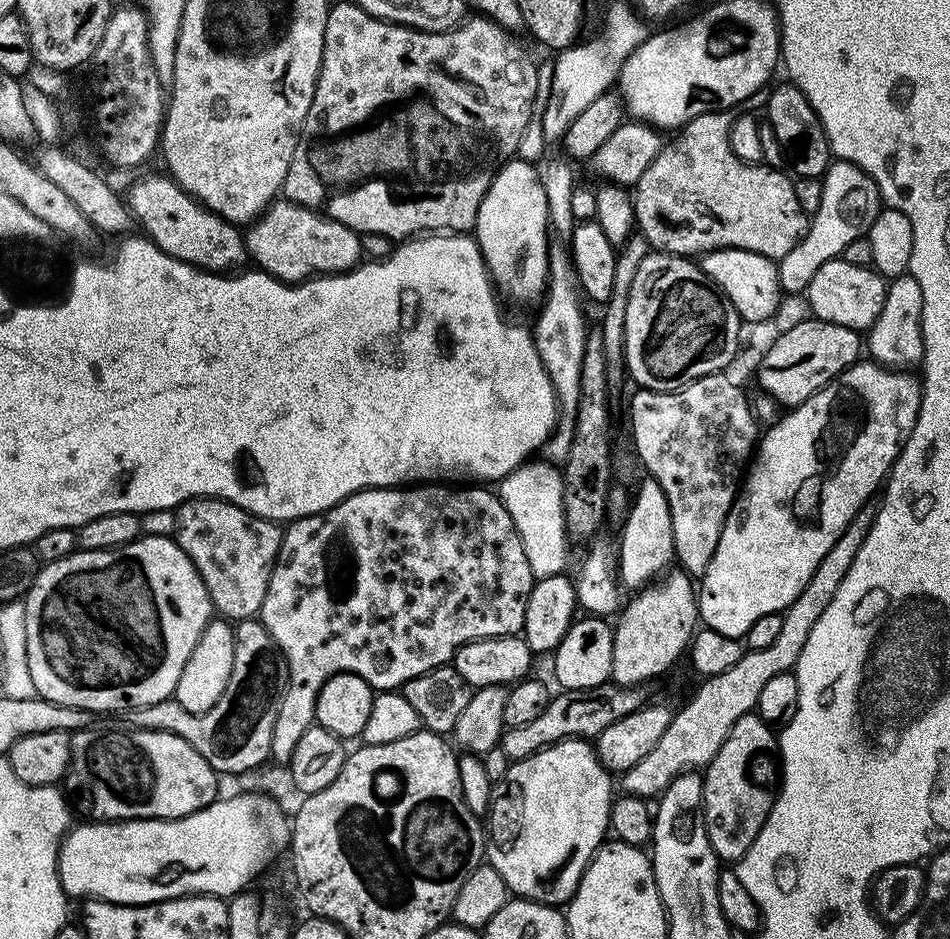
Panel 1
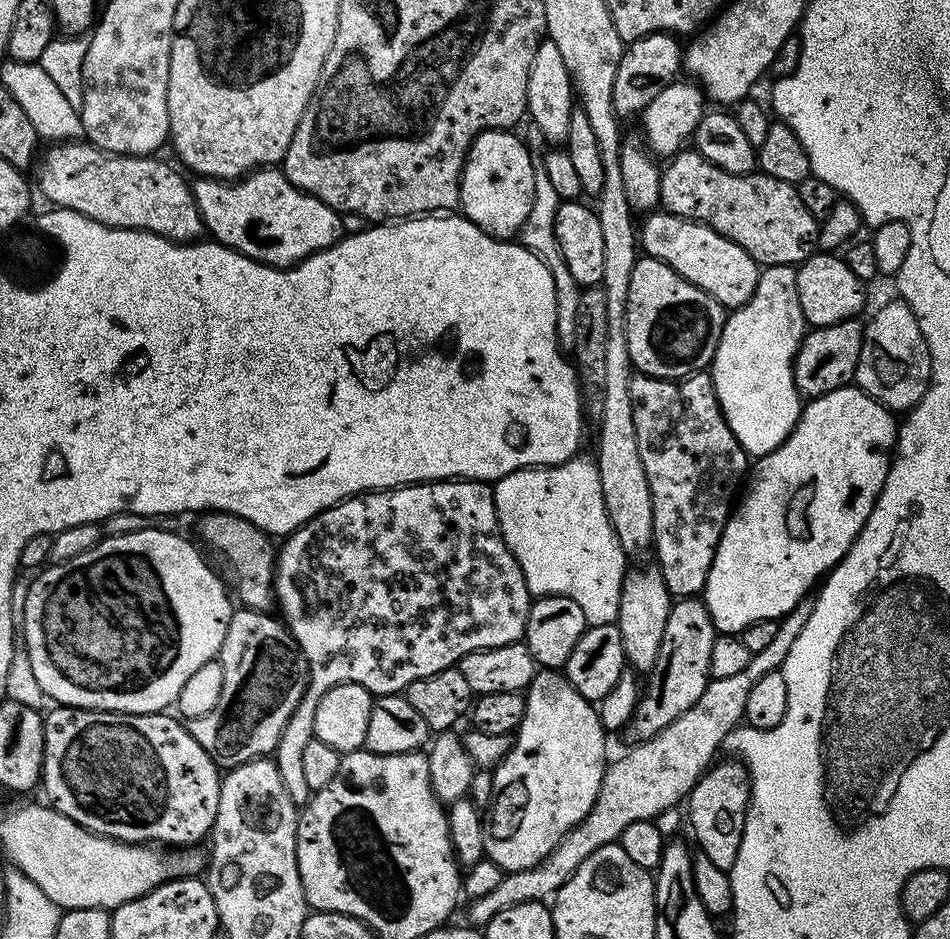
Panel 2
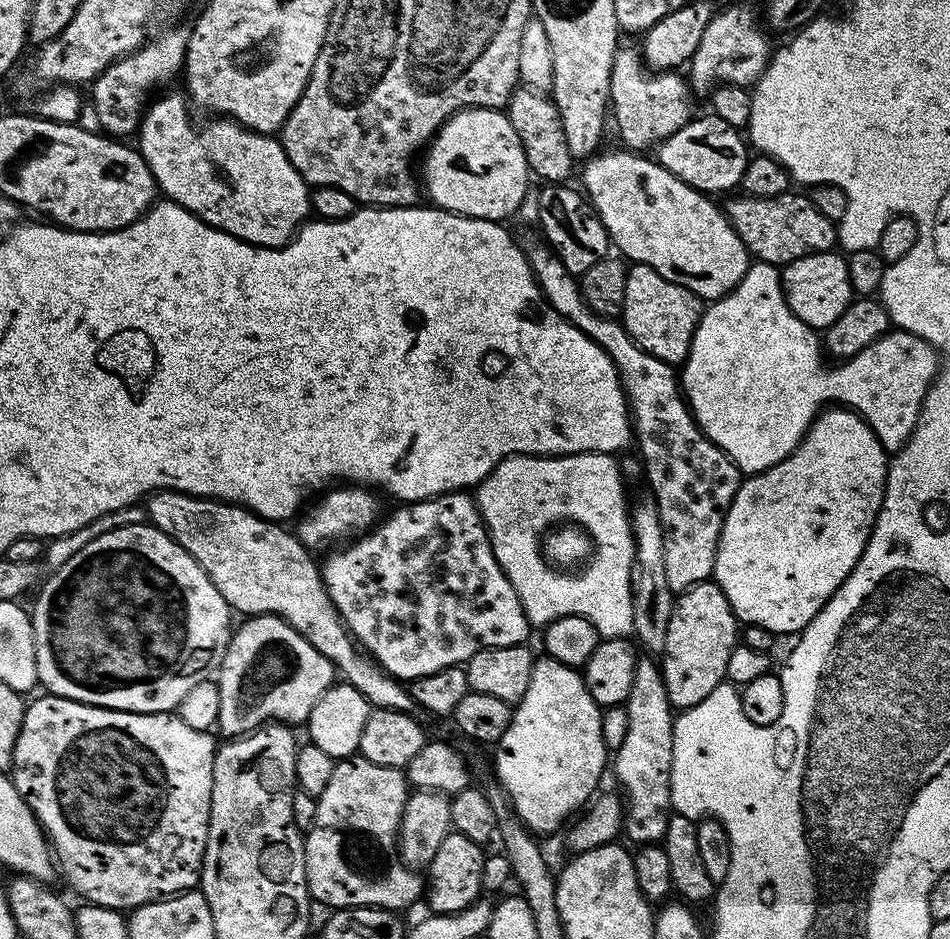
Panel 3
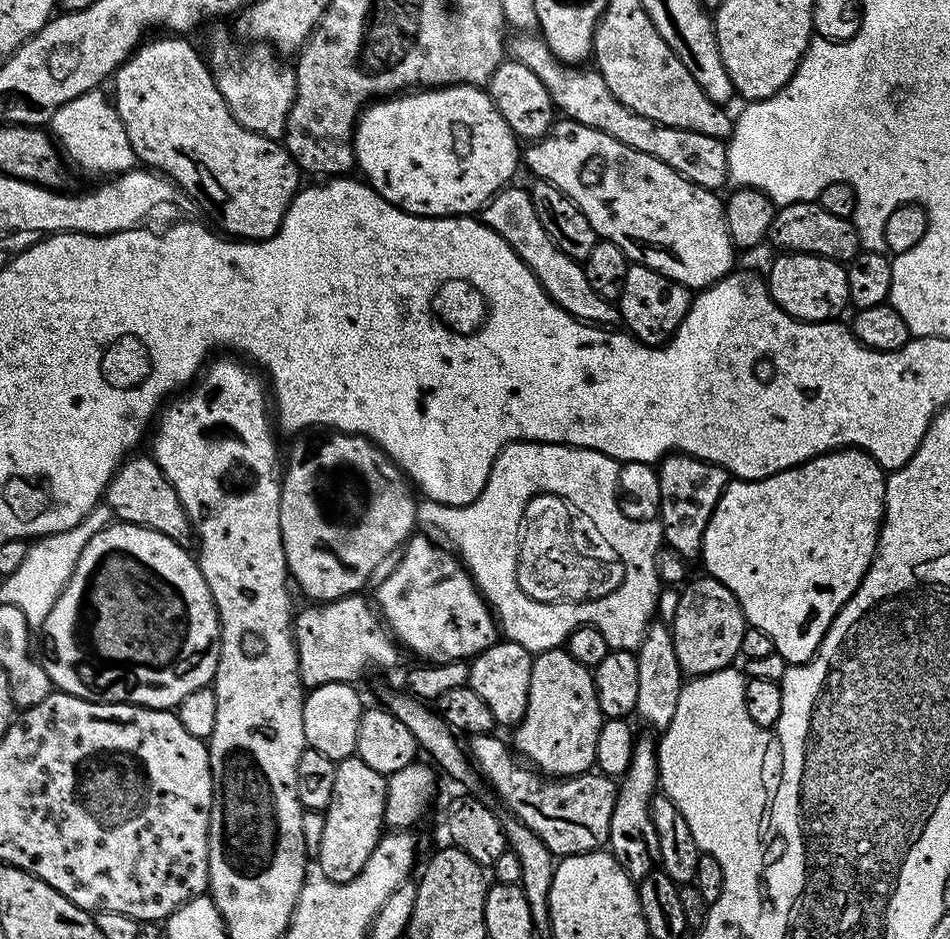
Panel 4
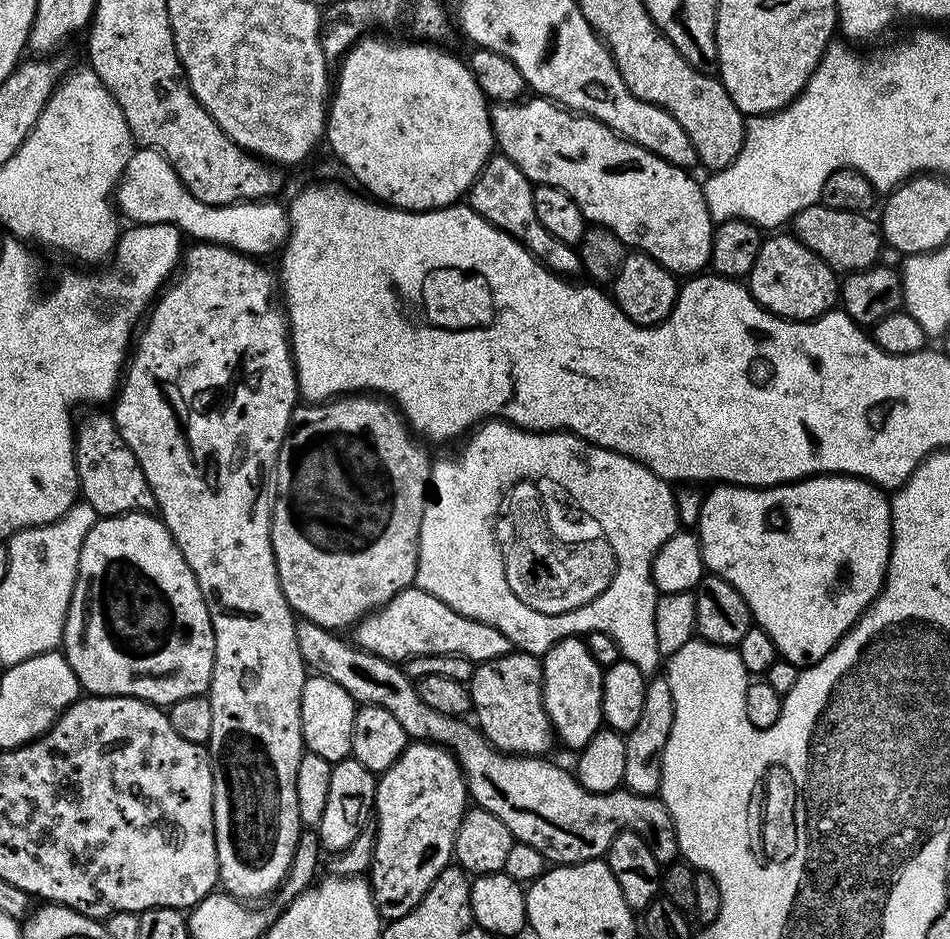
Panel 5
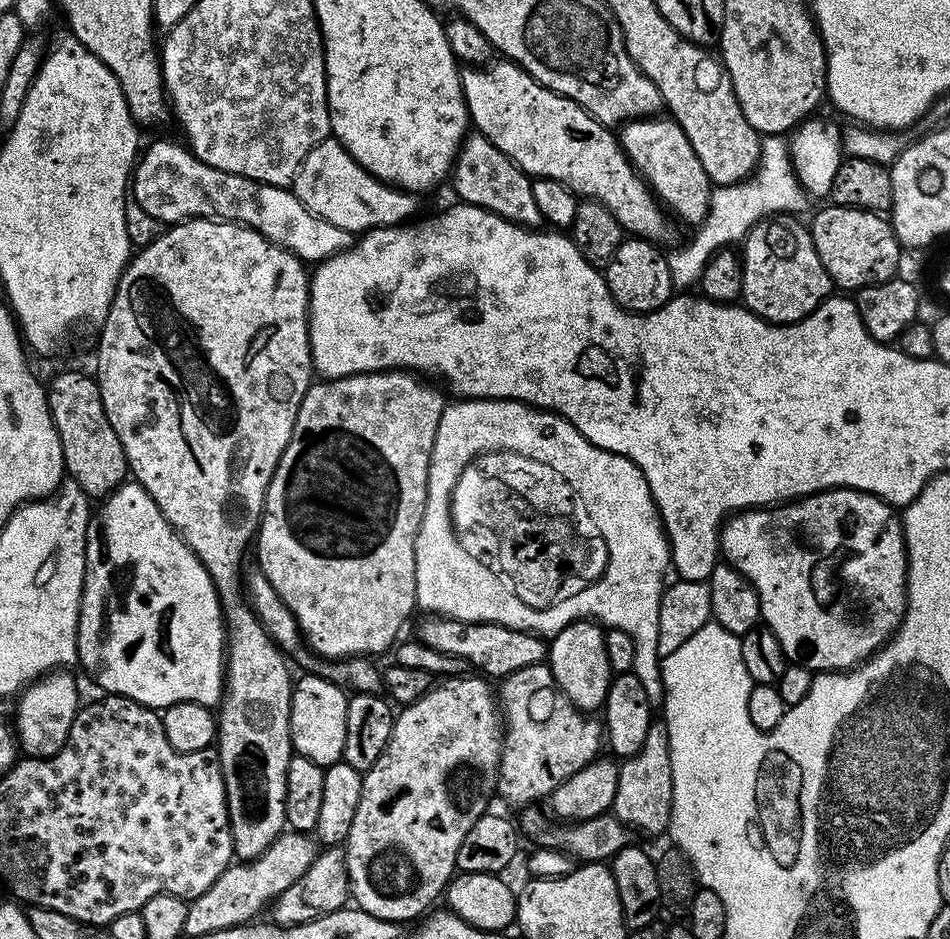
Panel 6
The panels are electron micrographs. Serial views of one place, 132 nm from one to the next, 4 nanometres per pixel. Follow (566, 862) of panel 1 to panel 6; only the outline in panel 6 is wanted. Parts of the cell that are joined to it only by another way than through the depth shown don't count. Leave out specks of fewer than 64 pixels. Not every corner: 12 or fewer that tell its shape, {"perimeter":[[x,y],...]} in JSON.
{"perimeter":[[575,620],[547,663],[581,712],[603,709],[613,670],[605,629]]}

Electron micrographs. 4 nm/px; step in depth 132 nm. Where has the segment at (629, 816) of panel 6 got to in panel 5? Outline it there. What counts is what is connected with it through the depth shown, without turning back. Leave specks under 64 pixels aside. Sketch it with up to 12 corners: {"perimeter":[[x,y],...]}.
{"perimeter":[[648,680],[642,718],[626,734],[623,787],[655,796],[674,726],[670,682]]}

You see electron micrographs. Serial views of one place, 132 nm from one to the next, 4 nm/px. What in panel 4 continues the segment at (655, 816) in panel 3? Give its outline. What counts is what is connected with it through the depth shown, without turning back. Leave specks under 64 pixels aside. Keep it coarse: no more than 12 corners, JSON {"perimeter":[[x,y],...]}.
{"perimeter":[[655,739],[618,780],[607,851],[639,882],[660,859]]}

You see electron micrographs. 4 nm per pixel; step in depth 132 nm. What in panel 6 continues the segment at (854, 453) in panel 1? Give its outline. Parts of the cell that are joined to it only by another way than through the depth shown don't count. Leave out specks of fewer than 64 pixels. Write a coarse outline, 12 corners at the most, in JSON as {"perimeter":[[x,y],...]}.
{"perimeter":[[828,488],[720,552],[788,661],[863,664],[908,605],[897,509]]}

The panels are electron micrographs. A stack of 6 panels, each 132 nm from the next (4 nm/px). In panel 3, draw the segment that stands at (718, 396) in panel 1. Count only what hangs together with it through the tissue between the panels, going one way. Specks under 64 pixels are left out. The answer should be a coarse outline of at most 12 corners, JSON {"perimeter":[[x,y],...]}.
{"perimeter":[[539,235],[540,293],[620,372],[673,594],[715,573],[741,470],[677,369],[596,316]]}

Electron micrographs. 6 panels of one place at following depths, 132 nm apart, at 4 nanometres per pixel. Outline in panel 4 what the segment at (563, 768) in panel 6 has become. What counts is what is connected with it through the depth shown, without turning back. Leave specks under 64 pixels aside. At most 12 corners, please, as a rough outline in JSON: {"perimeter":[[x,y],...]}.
{"perimeter":[[500,638],[471,657],[468,685],[497,725],[526,714],[533,659]]}

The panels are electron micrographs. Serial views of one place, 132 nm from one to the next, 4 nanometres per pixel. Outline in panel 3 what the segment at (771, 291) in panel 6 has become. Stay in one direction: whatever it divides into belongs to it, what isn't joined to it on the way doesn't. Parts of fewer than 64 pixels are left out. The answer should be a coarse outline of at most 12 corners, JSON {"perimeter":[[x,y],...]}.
{"perimeter":[[836,250],[783,265],[784,297],[808,328],[828,329],[853,302]]}

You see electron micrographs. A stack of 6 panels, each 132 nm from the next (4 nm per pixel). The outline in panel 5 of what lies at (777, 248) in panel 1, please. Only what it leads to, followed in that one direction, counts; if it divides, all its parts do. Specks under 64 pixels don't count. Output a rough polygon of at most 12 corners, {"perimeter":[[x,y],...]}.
{"perimeter":[[819,202],[790,228],[837,274],[871,268],[885,247],[871,215]]}

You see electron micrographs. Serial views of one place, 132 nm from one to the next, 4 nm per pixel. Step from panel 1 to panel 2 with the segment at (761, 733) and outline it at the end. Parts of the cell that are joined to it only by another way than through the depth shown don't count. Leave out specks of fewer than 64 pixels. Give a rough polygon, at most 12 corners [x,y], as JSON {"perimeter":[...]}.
{"perimeter":[[743,759],[713,763],[686,797],[699,851],[731,873],[752,785]]}

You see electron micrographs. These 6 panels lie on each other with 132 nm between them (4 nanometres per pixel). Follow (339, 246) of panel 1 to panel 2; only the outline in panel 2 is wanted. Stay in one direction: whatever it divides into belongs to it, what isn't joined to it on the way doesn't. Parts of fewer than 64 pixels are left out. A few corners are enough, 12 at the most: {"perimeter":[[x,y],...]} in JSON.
{"perimeter":[[279,167],[191,185],[207,235],[289,269],[341,213]]}

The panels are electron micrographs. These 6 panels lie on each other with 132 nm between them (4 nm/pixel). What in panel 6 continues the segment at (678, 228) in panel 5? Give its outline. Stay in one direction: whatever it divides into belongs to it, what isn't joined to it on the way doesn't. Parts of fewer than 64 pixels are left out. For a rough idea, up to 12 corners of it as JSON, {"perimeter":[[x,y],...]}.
{"perimeter":[[507,58],[465,67],[471,127],[657,246],[677,225],[619,139]]}

